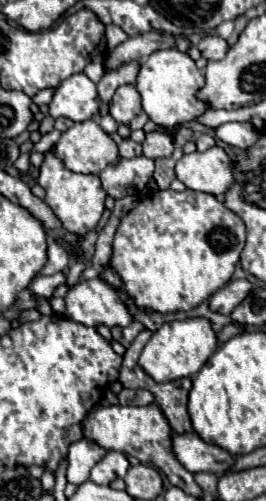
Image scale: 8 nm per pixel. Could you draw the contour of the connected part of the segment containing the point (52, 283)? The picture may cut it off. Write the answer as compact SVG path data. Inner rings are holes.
M58 272L58 274L52 274L52 276L38 276L32 280L30 284L30 292L34 296L44 296L44 298L52 298L54 290L66 282L66 274L64 272Z

